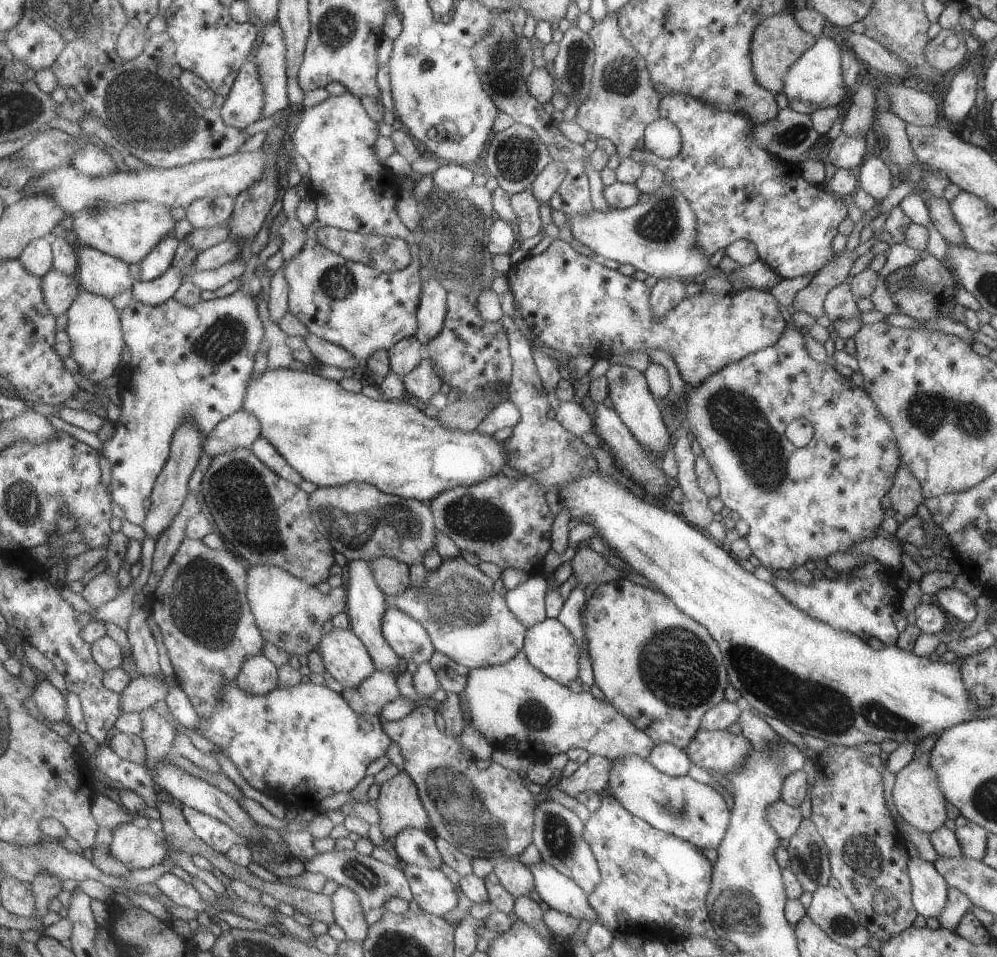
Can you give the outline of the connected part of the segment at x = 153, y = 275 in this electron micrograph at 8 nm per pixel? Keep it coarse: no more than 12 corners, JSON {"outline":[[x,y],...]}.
{"outline":[[164,238],[139,264],[141,281],[163,276],[181,240]]}

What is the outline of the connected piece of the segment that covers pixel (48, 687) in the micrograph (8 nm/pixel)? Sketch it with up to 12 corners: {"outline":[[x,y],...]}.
{"outline":[[39,676],[33,699],[51,723],[67,721],[65,691]]}

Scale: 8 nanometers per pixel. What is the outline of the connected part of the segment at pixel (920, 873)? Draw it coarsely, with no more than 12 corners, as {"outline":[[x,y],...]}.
{"outline":[[908,857],[915,912],[937,918],[948,884],[933,863]]}

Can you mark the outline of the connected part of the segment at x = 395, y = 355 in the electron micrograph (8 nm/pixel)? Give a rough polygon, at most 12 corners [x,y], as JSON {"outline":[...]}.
{"outline":[[416,336],[388,351],[392,372],[402,378],[426,358]]}

